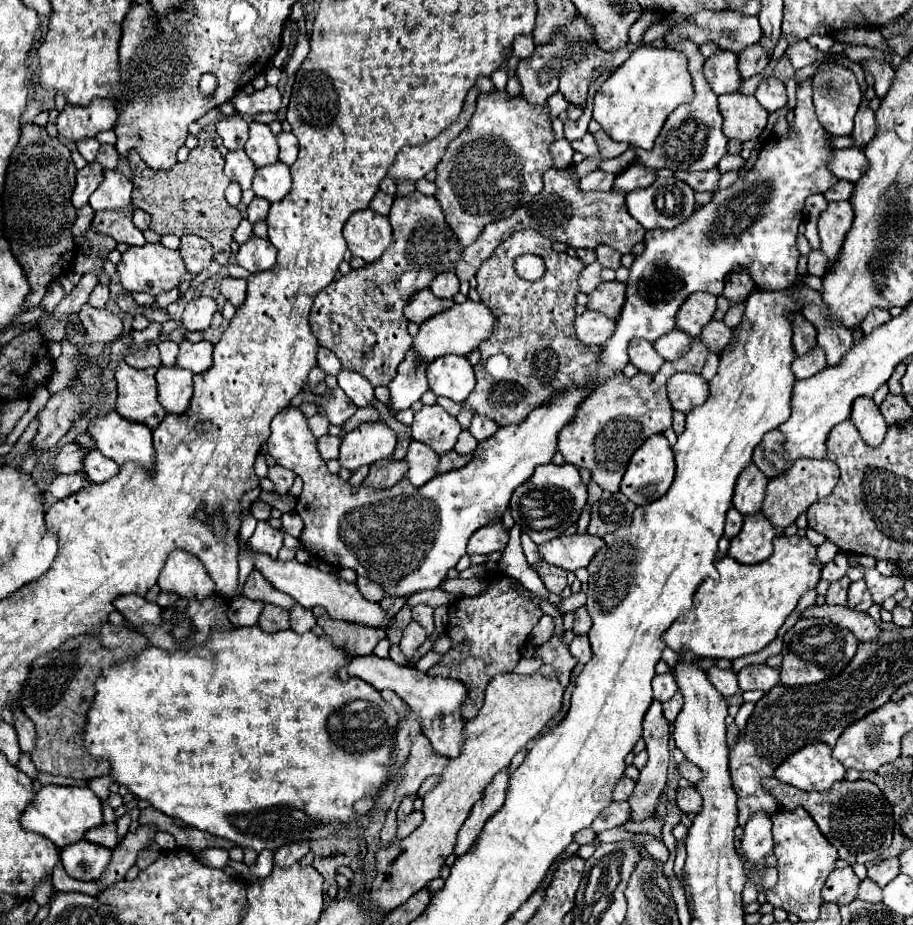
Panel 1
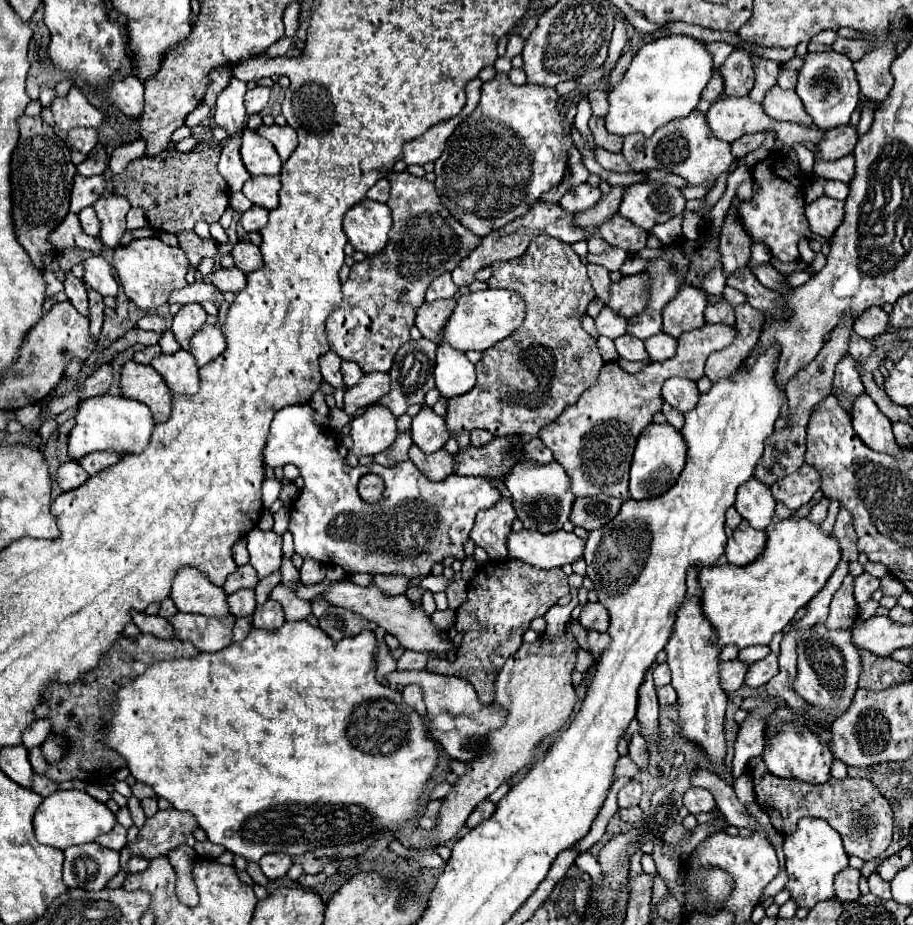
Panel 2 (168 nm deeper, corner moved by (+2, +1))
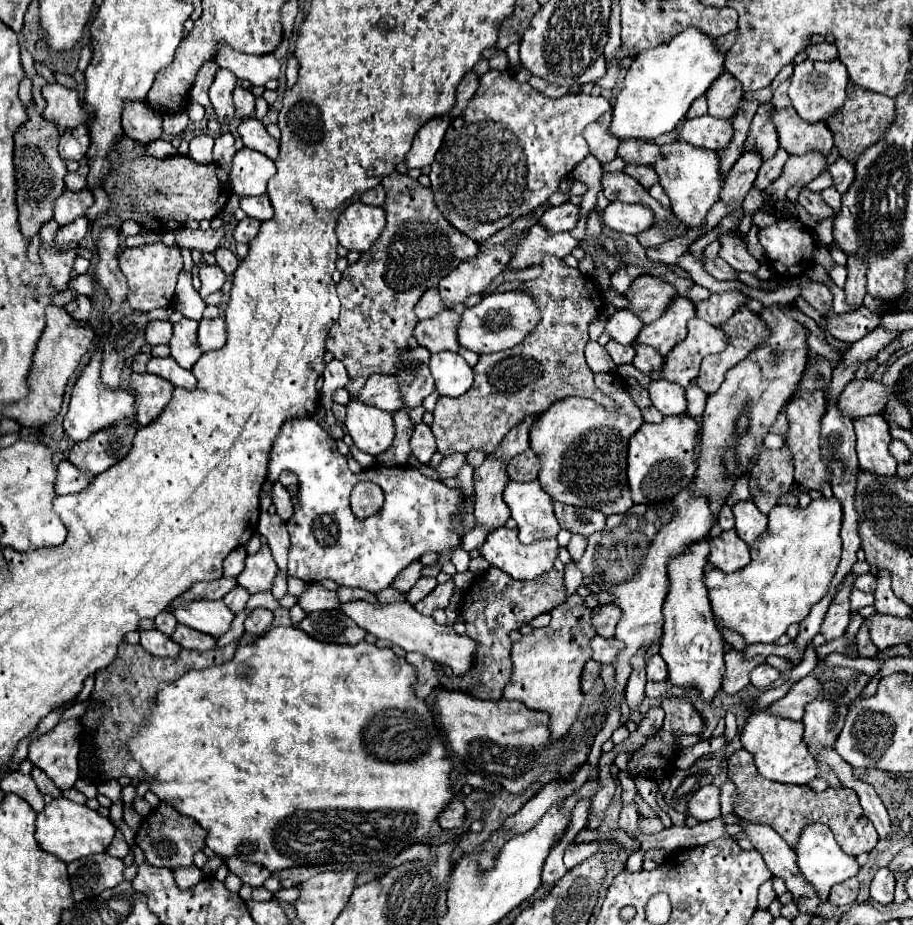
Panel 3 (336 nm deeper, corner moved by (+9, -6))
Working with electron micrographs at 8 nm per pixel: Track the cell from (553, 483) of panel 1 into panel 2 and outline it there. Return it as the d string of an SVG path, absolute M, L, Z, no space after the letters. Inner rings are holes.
M522 460L516 464L504 478L506 488L512 494L512 504L516 508L518 520L522 520L524 528L538 530L542 534L560 530L570 516L574 494L570 492L570 478L568 474L556 464L538 464L534 460Z

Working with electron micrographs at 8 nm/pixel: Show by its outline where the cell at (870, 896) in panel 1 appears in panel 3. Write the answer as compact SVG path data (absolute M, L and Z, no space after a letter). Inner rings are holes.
M879 869L871 881L871 899L887 905L893 901L893 889L895 889L895 877L887 869Z

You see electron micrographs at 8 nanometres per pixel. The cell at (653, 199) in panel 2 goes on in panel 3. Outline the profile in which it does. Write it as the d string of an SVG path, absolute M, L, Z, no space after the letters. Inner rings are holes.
M613 201L607 205L607 209L603 213L603 221L613 231L639 235L641 231L647 231L653 227L655 213L651 211L651 207L647 207L643 203Z

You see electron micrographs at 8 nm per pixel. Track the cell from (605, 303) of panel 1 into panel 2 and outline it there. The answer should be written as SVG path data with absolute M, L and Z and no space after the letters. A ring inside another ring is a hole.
M642 272L624 276L618 284L612 284L608 306L620 316L630 318L646 310L646 300L650 300L650 278Z

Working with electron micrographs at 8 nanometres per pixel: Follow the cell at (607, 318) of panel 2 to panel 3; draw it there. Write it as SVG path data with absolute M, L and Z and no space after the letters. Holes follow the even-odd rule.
M619 309L615 315L611 315L605 323L605 333L615 339L617 343L623 345L631 345L635 343L639 331L641 331L643 323L639 321L639 317L635 317L631 311L627 309Z

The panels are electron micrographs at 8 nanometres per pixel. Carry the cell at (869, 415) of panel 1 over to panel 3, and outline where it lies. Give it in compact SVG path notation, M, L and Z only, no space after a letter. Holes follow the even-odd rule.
M869 415L853 421L857 433L857 457L863 471L875 475L893 475L897 461L889 453L889 425L881 415Z

